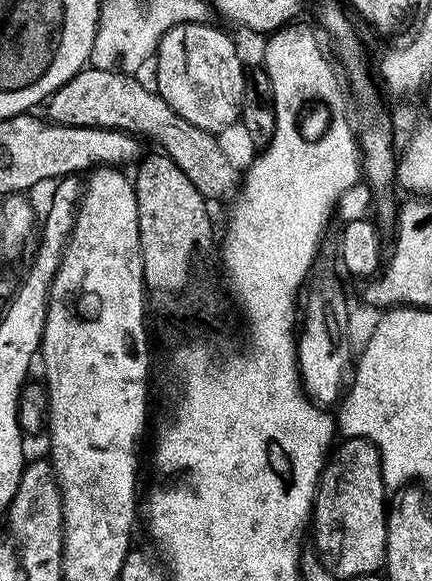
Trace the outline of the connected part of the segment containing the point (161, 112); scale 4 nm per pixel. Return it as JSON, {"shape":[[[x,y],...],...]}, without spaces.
{"shape":[[[85,67],[70,81],[49,96],[44,110],[45,116],[53,123],[68,127],[100,127],[122,131],[134,137],[148,137],[161,146],[165,154],[171,156],[182,169],[191,184],[198,189],[201,198],[229,198],[240,184],[240,171],[236,169],[227,153],[218,143],[213,132],[192,126],[185,118],[155,90],[150,91],[133,74],[120,70],[98,70]]]}

